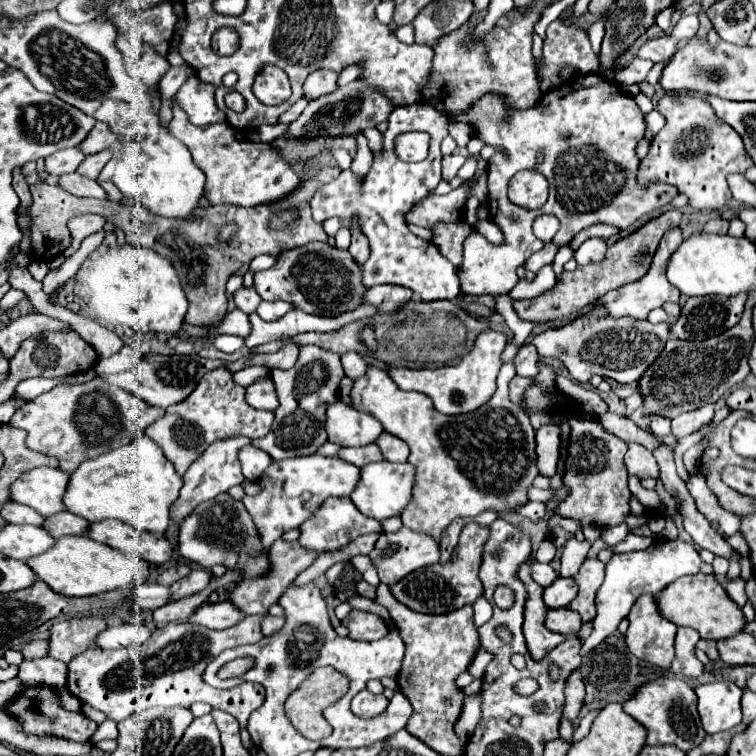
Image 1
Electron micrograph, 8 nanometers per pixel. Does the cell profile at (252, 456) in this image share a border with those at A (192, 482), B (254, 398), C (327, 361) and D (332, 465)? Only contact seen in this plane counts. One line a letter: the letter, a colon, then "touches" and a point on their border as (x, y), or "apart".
A: touches (239, 460)
B: apart
C: touches (264, 451)
D: touches (264, 470)

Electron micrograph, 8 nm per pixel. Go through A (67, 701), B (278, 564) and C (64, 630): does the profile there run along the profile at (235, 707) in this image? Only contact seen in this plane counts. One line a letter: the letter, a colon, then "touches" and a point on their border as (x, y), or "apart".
A: touches (72, 694)
B: touches (254, 614)
C: touches (77, 654)

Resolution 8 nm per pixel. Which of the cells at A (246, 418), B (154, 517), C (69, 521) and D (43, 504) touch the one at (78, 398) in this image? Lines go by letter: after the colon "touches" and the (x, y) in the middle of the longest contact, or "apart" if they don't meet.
A: touches (154, 421)
B: touches (98, 455)
C: apart
D: touches (64, 470)

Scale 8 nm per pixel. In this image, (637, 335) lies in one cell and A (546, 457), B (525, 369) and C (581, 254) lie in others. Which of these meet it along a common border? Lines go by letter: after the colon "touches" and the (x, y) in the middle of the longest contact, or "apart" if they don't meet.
A: apart
B: touches (536, 349)
C: apart

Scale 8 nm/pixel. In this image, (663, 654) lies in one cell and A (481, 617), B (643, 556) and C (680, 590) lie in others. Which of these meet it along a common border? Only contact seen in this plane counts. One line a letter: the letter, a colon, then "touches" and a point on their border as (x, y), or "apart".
A: apart
B: touches (636, 601)
C: touches (662, 615)

